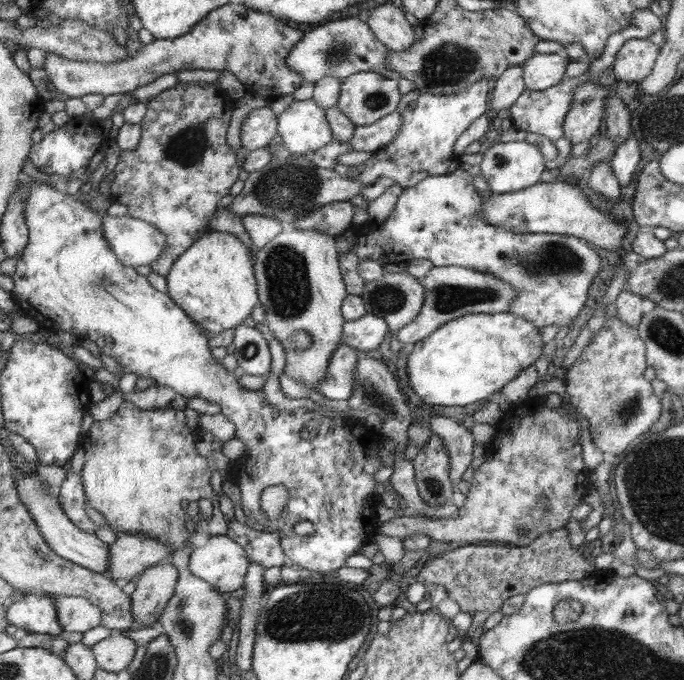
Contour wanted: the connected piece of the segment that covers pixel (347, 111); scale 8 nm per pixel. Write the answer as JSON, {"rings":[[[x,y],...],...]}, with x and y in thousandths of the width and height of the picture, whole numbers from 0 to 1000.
{"rings":[[[523,106],[501,116],[493,156],[523,187],[553,181],[558,172],[580,163],[585,150],[585,135],[577,116],[564,115],[548,106]]]}

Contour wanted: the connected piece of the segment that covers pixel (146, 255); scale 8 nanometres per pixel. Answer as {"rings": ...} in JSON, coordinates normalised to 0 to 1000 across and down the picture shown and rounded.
{"rings":[[[187,316],[154,318],[154,347],[164,362],[165,371],[171,376],[171,382],[177,388],[189,390],[199,394],[205,390],[222,390],[228,387],[241,372],[243,362],[247,362],[247,353],[234,337],[218,325],[205,324]]]}

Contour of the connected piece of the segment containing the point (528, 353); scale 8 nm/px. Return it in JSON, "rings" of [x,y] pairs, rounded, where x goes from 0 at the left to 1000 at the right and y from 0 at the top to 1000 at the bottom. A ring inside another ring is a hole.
{"rings":[[[746,459],[690,460],[661,469],[635,487],[635,491],[598,510],[594,544],[599,568],[623,596],[681,597],[699,588],[711,588],[749,556],[754,556],[760,544],[785,532],[792,518],[792,500],[784,481],[778,472]]]}

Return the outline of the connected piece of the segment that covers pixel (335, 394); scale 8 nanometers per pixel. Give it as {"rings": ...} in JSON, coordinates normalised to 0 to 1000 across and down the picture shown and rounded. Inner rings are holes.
{"rings":[[[504,504],[497,506],[482,528],[475,557],[456,571],[478,587],[509,590],[516,579],[518,541],[520,541],[520,513]]]}

